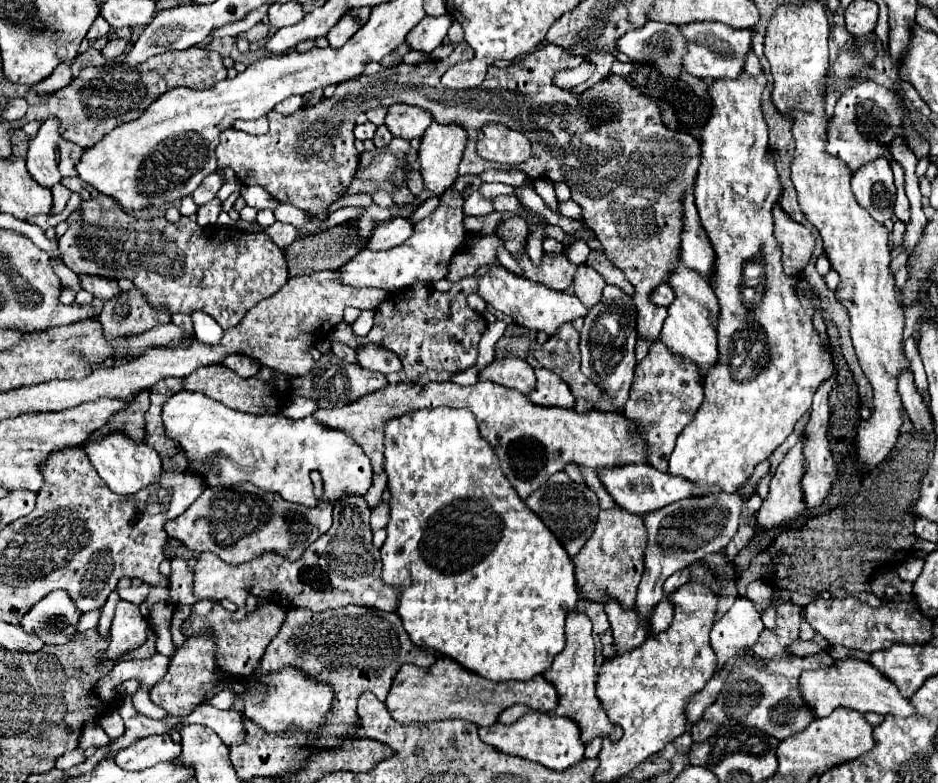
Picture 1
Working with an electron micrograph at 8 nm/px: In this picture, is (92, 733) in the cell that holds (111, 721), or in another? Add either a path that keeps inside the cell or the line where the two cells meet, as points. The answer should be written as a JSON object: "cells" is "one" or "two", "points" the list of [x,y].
{"cells":"two","points":[[98,719],[100,725],[104,729],[104,732],[106,732],[106,734],[109,736],[111,740]]}

